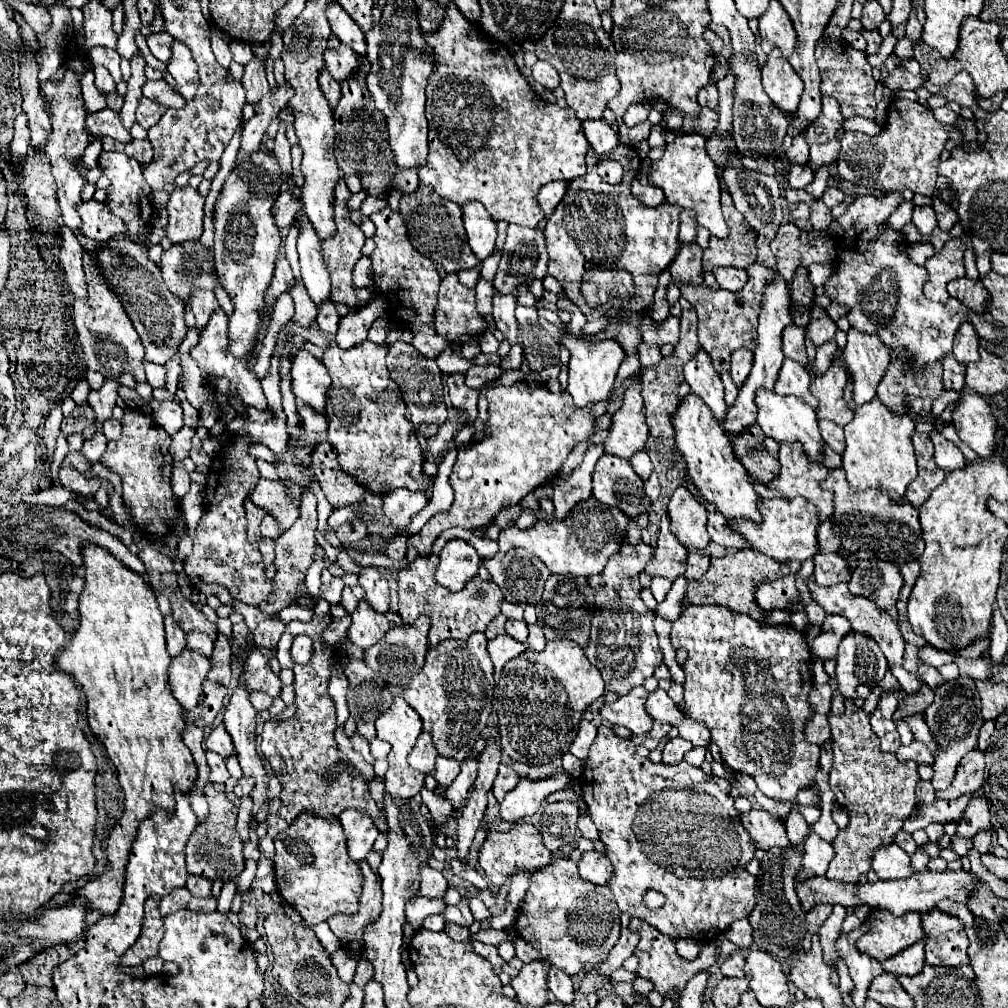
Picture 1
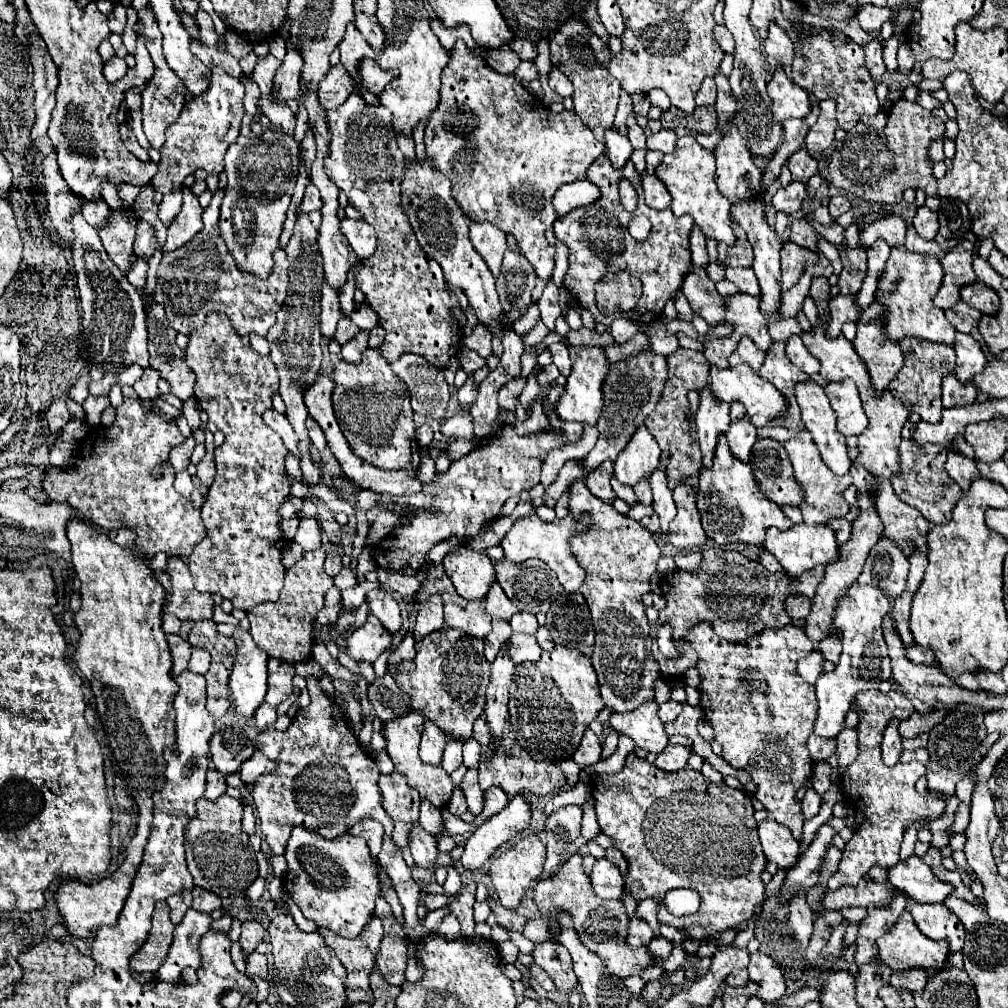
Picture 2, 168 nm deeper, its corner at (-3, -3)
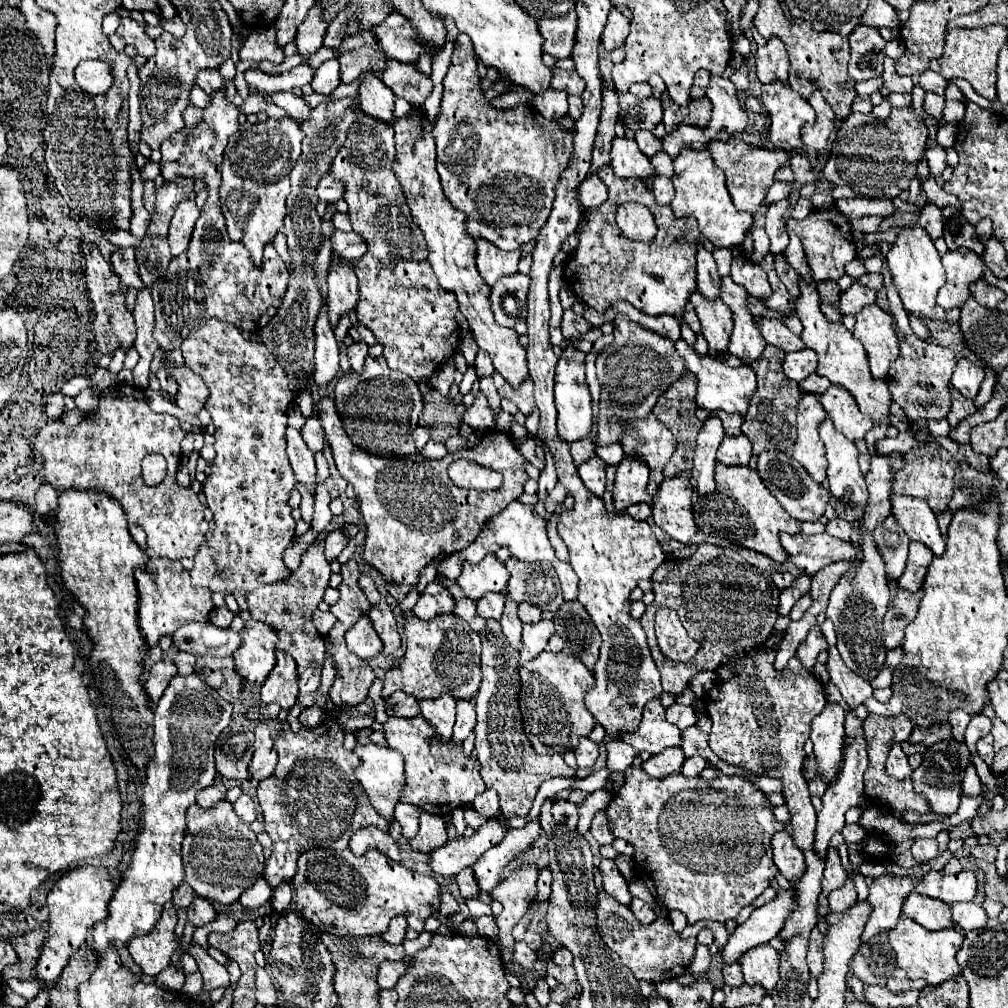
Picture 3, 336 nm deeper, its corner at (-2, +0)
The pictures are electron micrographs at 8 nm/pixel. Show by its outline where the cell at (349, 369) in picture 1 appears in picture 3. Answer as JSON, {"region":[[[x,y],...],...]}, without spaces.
{"region":[[[368,356],[364,372],[340,376],[336,382],[334,402],[348,438],[364,452],[372,452],[376,456],[416,452],[412,430],[418,426],[418,416],[422,412],[422,394],[410,376],[390,370],[382,356]]]}

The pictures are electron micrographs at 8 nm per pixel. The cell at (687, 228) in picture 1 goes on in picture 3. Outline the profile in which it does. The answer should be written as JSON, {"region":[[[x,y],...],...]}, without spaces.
{"region":[[[698,242],[698,290],[706,298],[718,298],[720,296],[720,276],[716,272],[716,262],[712,258],[712,252]]]}

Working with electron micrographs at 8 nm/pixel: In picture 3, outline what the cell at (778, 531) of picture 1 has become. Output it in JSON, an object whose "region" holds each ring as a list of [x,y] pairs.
{"region":[[[780,534],[780,544],[788,552],[788,560],[806,574],[816,574],[820,568],[838,562],[854,560],[858,556],[850,542],[834,538],[830,534]]]}

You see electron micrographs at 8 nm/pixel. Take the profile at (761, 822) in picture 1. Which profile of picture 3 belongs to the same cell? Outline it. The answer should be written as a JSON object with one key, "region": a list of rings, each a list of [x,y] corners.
{"region":[[[776,832],[772,836],[772,850],[774,850],[774,864],[778,866],[780,874],[788,880],[798,880],[804,872],[804,856],[800,848],[792,842],[788,832]]]}

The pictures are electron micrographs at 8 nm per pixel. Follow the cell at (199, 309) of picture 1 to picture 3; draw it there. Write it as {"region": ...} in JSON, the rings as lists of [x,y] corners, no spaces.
{"region":[[[210,318],[204,326],[200,326],[196,332],[188,334],[184,340],[182,340],[182,356],[184,356],[184,362],[186,366],[192,368],[192,372],[200,374],[202,380],[206,382],[208,390],[210,390],[210,396],[206,400],[206,410],[210,412],[212,416],[212,424],[216,426],[216,432],[214,432],[214,438],[216,438],[216,458],[212,462],[212,470],[210,470],[210,476],[206,480],[206,486],[204,486],[204,496],[208,500],[208,508],[212,510],[214,514],[214,532],[212,532],[212,538],[206,540],[198,554],[194,556],[194,568],[190,570],[190,576],[192,576],[192,584],[196,586],[204,586],[204,588],[210,588],[212,592],[222,592],[222,594],[232,594],[236,590],[242,590],[246,594],[250,594],[254,588],[260,588],[260,586],[266,586],[266,584],[274,584],[278,580],[286,580],[286,576],[290,576],[290,570],[286,568],[282,556],[284,556],[284,550],[292,544],[294,540],[294,520],[290,516],[290,506],[288,506],[288,496],[296,484],[294,480],[294,470],[290,468],[290,462],[288,462],[288,456],[286,456],[286,438],[284,438],[284,430],[286,430],[286,408],[290,406],[290,402],[294,400],[292,392],[288,390],[288,378],[284,374],[284,368],[278,364],[278,360],[268,352],[268,348],[264,344],[256,344],[252,340],[246,340],[242,336],[242,332],[234,326],[234,324],[228,324],[228,322],[222,322],[218,318]]]}

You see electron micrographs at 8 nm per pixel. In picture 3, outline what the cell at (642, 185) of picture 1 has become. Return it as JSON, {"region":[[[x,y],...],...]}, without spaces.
{"region":[[[656,176],[652,180],[652,192],[658,204],[670,204],[674,198],[674,186],[666,176]]]}

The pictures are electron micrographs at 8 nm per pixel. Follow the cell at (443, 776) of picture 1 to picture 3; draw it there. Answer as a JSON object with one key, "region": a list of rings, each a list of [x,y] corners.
{"region":[[[458,700],[456,706],[456,724],[454,724],[454,734],[452,742],[462,746],[462,742],[468,738],[468,734],[476,726],[476,712],[474,712],[474,702],[472,700]]]}

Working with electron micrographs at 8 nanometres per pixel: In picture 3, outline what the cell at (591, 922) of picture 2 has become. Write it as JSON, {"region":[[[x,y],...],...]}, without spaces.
{"region":[[[598,890],[596,896],[598,896],[598,906],[596,906],[598,932],[604,944],[610,946],[620,956],[622,964],[632,970],[636,980],[648,980],[648,982],[670,980],[680,976],[686,970],[686,966],[692,964],[696,938],[680,940],[668,920],[654,920],[654,932],[652,932],[650,928],[644,928],[640,926],[638,920],[634,920],[634,914],[630,912],[628,906],[618,904],[604,890]]]}

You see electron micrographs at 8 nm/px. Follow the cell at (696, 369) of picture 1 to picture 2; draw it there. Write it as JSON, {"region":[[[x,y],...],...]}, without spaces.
{"region":[[[707,387],[699,393],[701,395],[701,405],[695,415],[697,423],[697,435],[699,435],[699,445],[701,445],[701,457],[703,457],[703,467],[711,467],[715,447],[721,435],[727,433],[729,429],[729,407],[727,403],[715,403],[709,397]]]}

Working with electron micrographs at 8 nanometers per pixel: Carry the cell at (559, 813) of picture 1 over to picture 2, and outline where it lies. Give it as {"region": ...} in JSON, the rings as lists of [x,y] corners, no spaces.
{"region":[[[567,805],[549,815],[545,823],[547,833],[547,859],[543,875],[551,877],[561,863],[561,853],[581,835],[581,807]]]}

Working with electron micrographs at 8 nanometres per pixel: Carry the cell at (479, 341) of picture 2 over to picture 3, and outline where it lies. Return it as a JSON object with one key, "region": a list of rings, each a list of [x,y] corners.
{"region":[[[478,350],[478,354],[476,354],[476,370],[478,370],[478,376],[492,376],[492,372],[494,372],[490,356],[486,356],[486,352],[482,352],[482,350]]]}

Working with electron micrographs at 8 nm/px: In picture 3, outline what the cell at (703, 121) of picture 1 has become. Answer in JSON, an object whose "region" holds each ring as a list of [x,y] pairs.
{"region":[[[700,98],[700,100],[692,100],[684,110],[682,110],[682,122],[684,124],[694,124],[698,128],[706,128],[706,124],[710,122],[710,100]]]}

